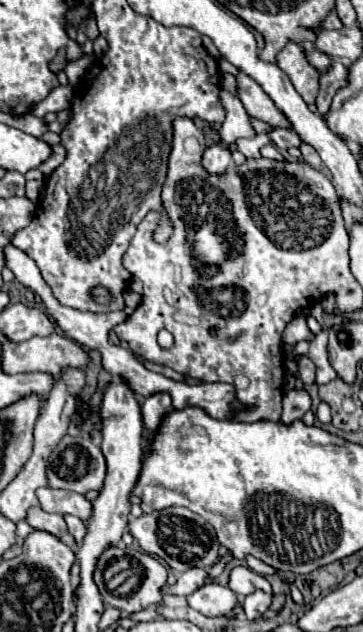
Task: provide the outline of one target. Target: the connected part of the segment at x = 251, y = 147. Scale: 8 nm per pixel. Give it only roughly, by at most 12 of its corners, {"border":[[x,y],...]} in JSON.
{"border":[[266,133],[238,139],[236,149],[246,157],[260,157],[270,143]]}

